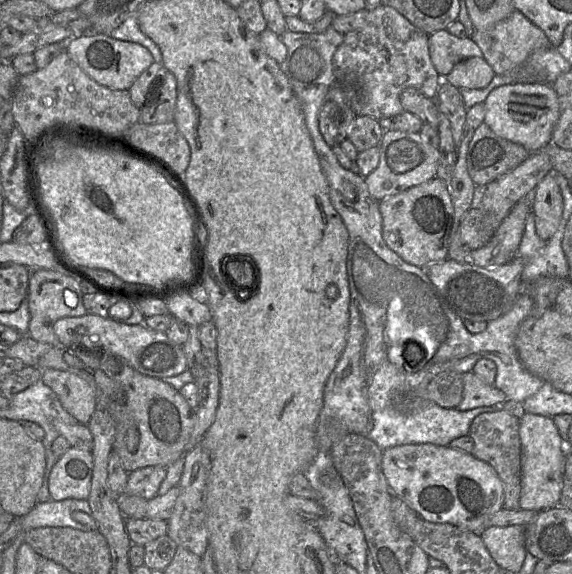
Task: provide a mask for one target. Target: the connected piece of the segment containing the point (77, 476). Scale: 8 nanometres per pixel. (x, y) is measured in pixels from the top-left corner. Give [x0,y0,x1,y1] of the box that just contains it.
[49,446,94,499]

